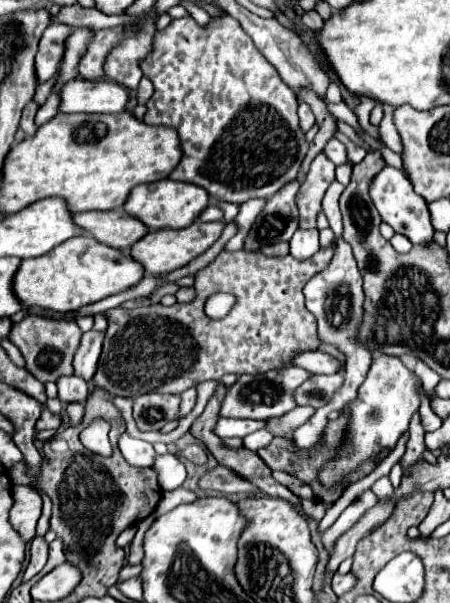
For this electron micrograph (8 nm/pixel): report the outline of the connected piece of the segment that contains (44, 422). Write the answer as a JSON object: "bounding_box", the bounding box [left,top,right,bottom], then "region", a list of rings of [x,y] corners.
{"bounding_box":[37,410,61,430],"region":[[[49,410],[47,412],[41,412],[41,418],[37,420],[37,430],[49,430],[49,428],[59,428],[61,424],[61,416],[59,414],[51,414]]]}

